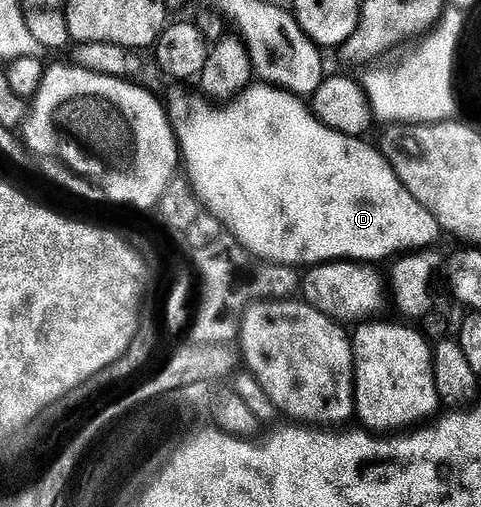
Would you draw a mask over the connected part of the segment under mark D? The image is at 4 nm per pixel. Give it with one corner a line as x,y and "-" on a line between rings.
250,85
238,96
237,100
230,102
226,107
229,108
225,112
209,111
205,104
199,104
181,124
179,122
176,124
175,134
179,140
179,151
184,160
191,158
192,155
214,155
217,159
225,159
225,171
204,171
201,168
193,167
187,171
187,179
190,184
197,179
197,182
192,184
192,188
198,193
204,206
206,208
209,206
210,213
219,222
229,226
228,234
236,242
246,249
261,247
257,251
258,257
256,255
258,260
268,261
270,264
288,265
298,265
297,263
320,263
321,265
326,261
338,260
373,261
371,259
385,259
388,255
397,257
402,253
416,253
434,246
433,242
436,241
437,235
439,236
435,217
427,213
427,209
423,209
419,201
415,201
415,197
411,197
409,190
401,184
400,177
393,172
391,165
374,144
372,147
371,144
364,143
366,141
364,138
353,138
326,127
300,98
280,88

